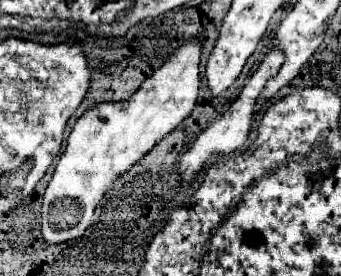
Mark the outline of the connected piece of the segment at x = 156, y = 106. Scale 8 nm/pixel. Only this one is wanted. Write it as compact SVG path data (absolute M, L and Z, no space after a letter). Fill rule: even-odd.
M182 41L130 99L96 103L78 117L42 199L42 237L48 243L62 243L84 235L110 183L192 113L200 89L200 55L202 41Z

